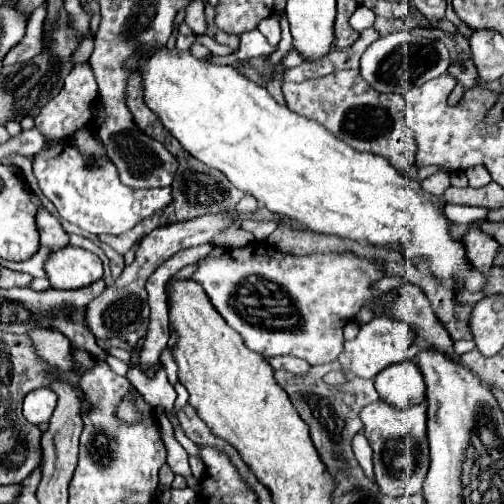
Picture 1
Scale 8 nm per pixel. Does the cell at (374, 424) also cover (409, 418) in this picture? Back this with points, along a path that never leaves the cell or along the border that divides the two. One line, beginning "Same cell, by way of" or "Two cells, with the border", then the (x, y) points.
Same cell, by way of (398, 428)

